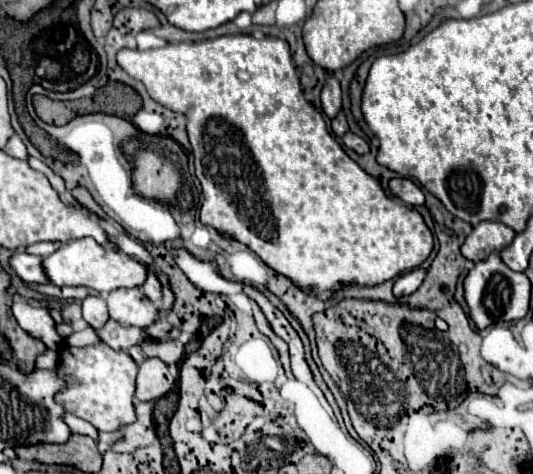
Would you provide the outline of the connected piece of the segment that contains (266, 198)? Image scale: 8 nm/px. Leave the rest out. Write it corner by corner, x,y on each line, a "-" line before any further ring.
233,34
233,36
219,36
213,40
203,40
203,42
177,42
177,44
165,44
163,48
155,50
121,50
117,54
117,64
135,80
143,82
147,88
149,96
159,102
161,106
185,114
187,116
187,132
189,132
189,142
193,146
193,156
195,156
195,174
201,182
205,202
201,206
201,222
207,226
213,226
219,232
231,234
245,246
249,246
269,268
281,272
287,276
293,284
303,288
309,294
315,294
321,300
327,300
335,290
347,286
347,284
361,284
361,286
375,286
383,284
387,280
393,280
395,276
415,270
423,264
423,260
431,254
433,250
433,236
429,228
425,226
421,214
407,204
401,204
399,200
391,198
385,194
383,186
379,180
369,176
365,170
359,168
357,162
353,162
347,152
341,148
341,144
329,134
327,124
323,116
303,98
301,92
301,82
295,72
295,64
291,58
289,44
281,38
253,38
249,34

